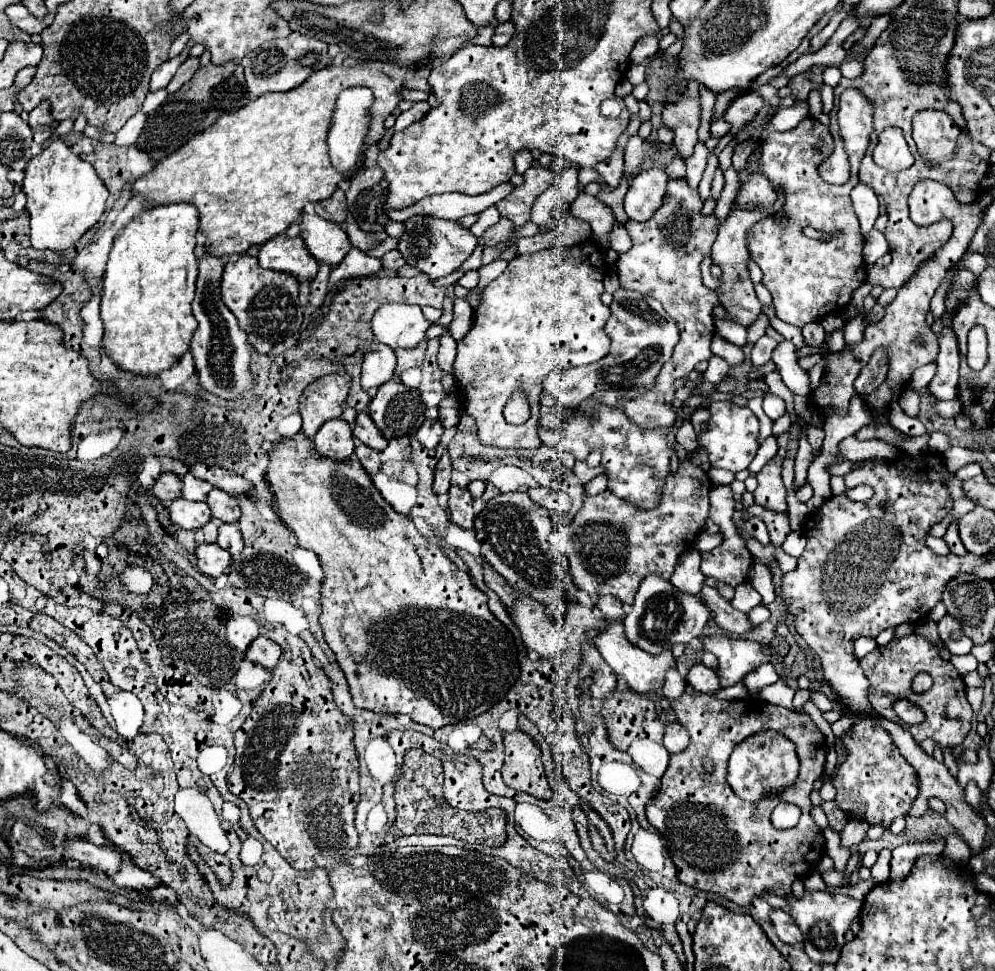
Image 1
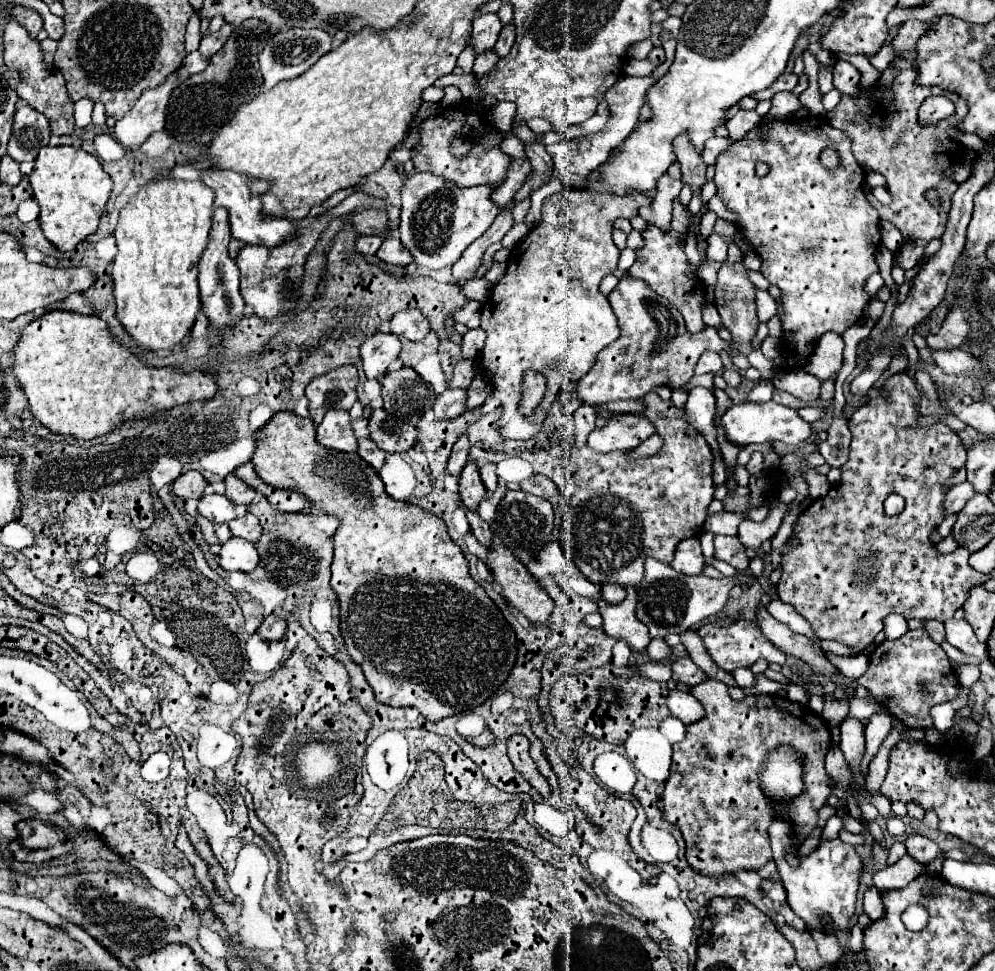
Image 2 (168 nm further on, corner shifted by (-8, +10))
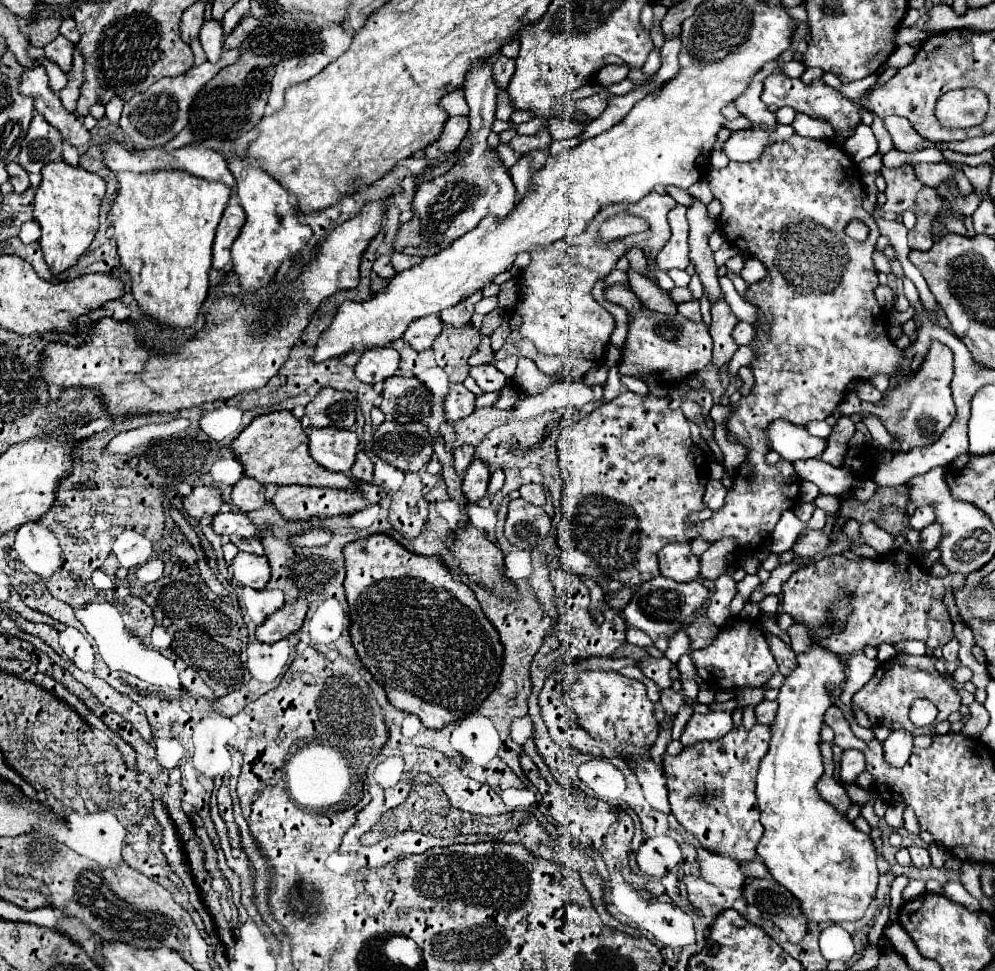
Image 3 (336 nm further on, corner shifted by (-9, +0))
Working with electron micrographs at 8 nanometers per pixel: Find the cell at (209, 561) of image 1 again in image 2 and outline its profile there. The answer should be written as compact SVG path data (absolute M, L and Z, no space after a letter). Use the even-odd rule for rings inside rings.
M232 536L230 540L226 540L222 544L220 554L216 558L218 558L218 564L226 572L234 572L234 570L252 572L260 562L260 556L258 556L254 544L248 540L240 540L236 536Z

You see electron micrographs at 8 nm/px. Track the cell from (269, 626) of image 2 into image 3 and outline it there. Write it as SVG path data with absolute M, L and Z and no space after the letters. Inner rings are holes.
M305 598L285 602L283 608L267 616L267 620L261 626L257 626L257 638L261 642L273 644L281 638L287 638L289 634L295 634L303 624L307 608L309 608L309 602L305 602Z

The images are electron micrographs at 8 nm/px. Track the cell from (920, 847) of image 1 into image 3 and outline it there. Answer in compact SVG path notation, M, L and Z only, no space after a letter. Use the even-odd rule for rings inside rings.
M911 846L911 848L909 848L909 852L911 852L913 866L917 866L917 868L929 868L929 866L931 866L931 858L929 858L929 852L927 852L927 848Z

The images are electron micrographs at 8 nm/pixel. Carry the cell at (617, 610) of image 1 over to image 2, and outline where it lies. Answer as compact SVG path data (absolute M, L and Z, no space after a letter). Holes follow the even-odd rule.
M604 584L602 586L602 600L608 604L620 604L626 598L626 590L620 584Z

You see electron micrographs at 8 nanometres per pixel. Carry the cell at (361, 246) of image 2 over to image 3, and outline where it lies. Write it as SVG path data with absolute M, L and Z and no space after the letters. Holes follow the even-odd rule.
M383 254L383 256L379 256L377 260L375 260L375 264L373 264L373 270L377 272L377 276L381 276L381 278L393 278L397 272L393 270L393 266L391 266L391 258L389 258L389 254Z

